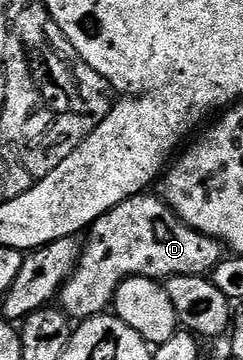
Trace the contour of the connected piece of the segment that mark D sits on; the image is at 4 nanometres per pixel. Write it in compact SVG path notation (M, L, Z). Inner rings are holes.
M142 194L129 199L103 214L88 229L89 241L84 241L81 259L77 261L77 270L59 293L60 311L74 321L88 320L90 316L102 315L112 305L117 287L132 276L151 276L168 278L170 276L203 276L212 273L213 268L223 258L222 245L202 232L196 232L168 208L164 200L156 195Z

